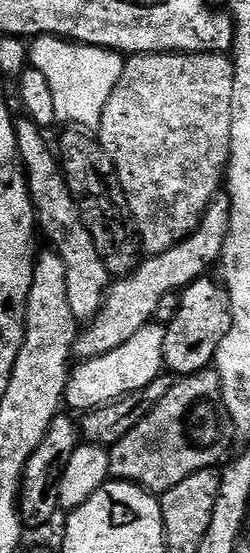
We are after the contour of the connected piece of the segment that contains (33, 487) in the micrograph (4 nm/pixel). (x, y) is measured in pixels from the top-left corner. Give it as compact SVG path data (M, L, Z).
M58 415L52 420L48 433L34 451L34 455L30 455L24 468L24 477L20 481L18 508L20 520L27 528L29 525L32 529L40 529L43 525L51 523L55 513L61 512L60 484L62 483L62 475L66 471L66 463L70 463L70 455L74 455L76 448L82 444L77 418L64 416Z

